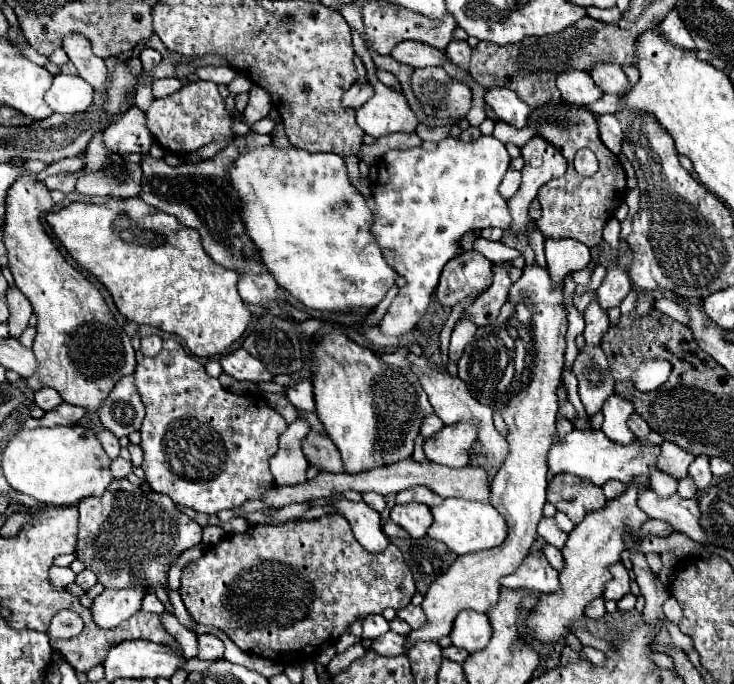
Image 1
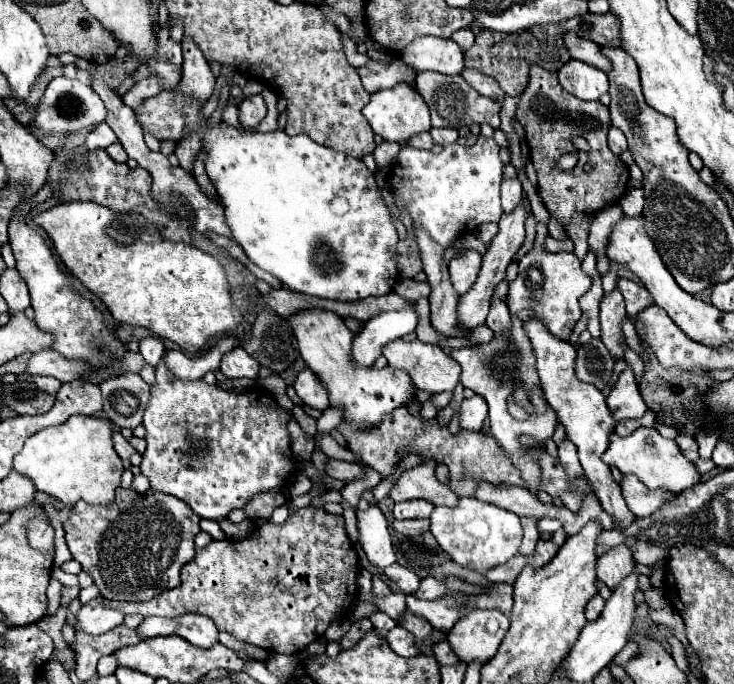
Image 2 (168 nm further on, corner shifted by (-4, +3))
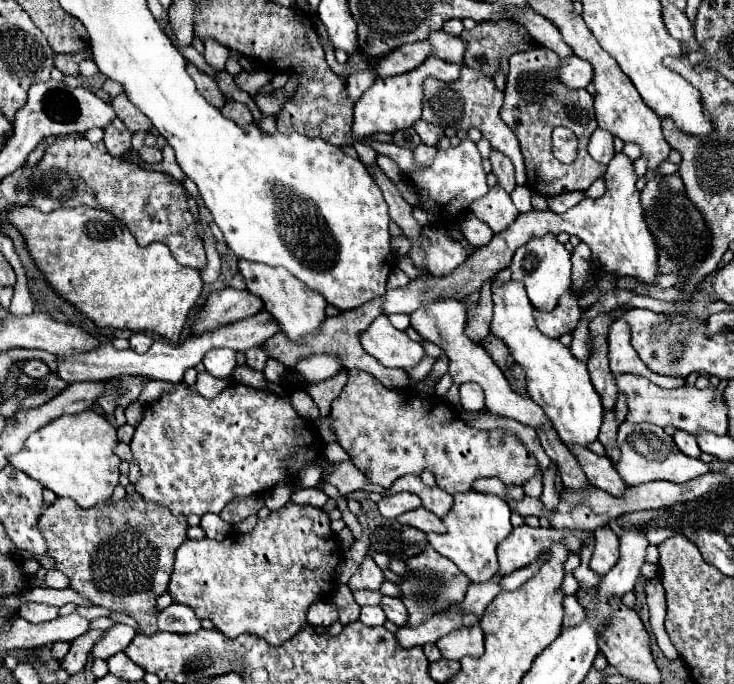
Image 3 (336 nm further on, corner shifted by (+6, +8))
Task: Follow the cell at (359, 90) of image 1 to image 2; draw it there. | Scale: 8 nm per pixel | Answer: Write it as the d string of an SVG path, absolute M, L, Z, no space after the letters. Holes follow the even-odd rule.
M370 59L364 67L358 67L358 75L368 93L376 93L386 87L394 87L396 83L414 83L416 69L410 69L402 59L392 61L374 61Z

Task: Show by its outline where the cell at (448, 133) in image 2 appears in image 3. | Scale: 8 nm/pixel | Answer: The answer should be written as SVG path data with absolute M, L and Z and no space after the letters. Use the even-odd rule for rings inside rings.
M418 120L418 122L414 124L414 130L416 130L418 136L422 138L422 142L428 144L428 146L436 146L438 140L444 136L444 130L442 130L442 128L438 128L438 126L434 126L434 124L428 124L428 122L424 122L424 120Z

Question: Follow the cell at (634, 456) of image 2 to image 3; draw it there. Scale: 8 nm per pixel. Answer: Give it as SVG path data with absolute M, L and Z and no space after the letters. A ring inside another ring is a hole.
M622 422L618 428L618 448L620 458L616 462L616 470L628 486L638 486L654 480L688 482L692 480L692 476L702 476L704 472L710 472L710 466L704 464L700 458L690 458L682 454L672 436L668 436L660 426Z

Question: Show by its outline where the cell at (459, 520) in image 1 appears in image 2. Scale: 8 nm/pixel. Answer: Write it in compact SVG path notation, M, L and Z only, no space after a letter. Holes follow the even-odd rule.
M462 497L456 507L434 507L430 515L430 531L438 545L462 567L486 573L492 567L502 565L514 557L522 543L520 517L490 503L482 503L476 497Z

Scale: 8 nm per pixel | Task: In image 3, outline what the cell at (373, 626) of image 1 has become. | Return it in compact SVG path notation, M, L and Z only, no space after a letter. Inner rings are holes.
M364 606L360 622L364 622L366 626L382 626L386 622L386 614L382 612L380 606Z

